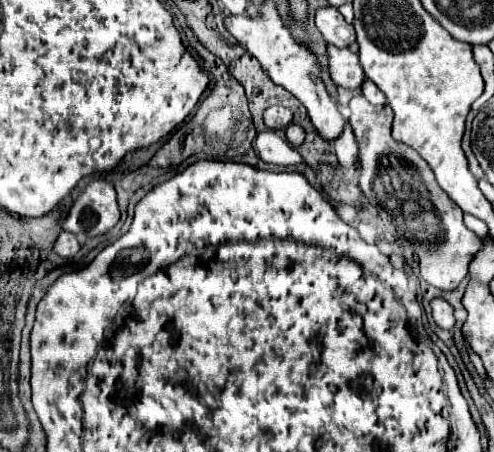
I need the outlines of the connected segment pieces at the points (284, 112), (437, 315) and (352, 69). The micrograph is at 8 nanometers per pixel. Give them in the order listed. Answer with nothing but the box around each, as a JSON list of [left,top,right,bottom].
[[265,106,293,130],[431,298,455,330],[327,46,365,88]]

